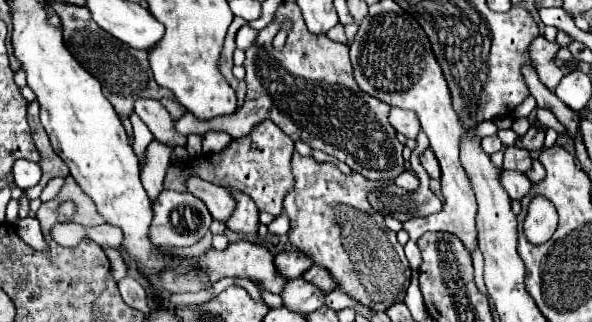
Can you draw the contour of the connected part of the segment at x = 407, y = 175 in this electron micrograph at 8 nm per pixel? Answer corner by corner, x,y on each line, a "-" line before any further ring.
404,172
404,174
400,174
396,180
394,180
394,184
396,186
402,186
404,190
410,190
410,192
414,192
414,190
418,190
418,186
420,186
420,180
416,178
416,174
412,174
412,172

